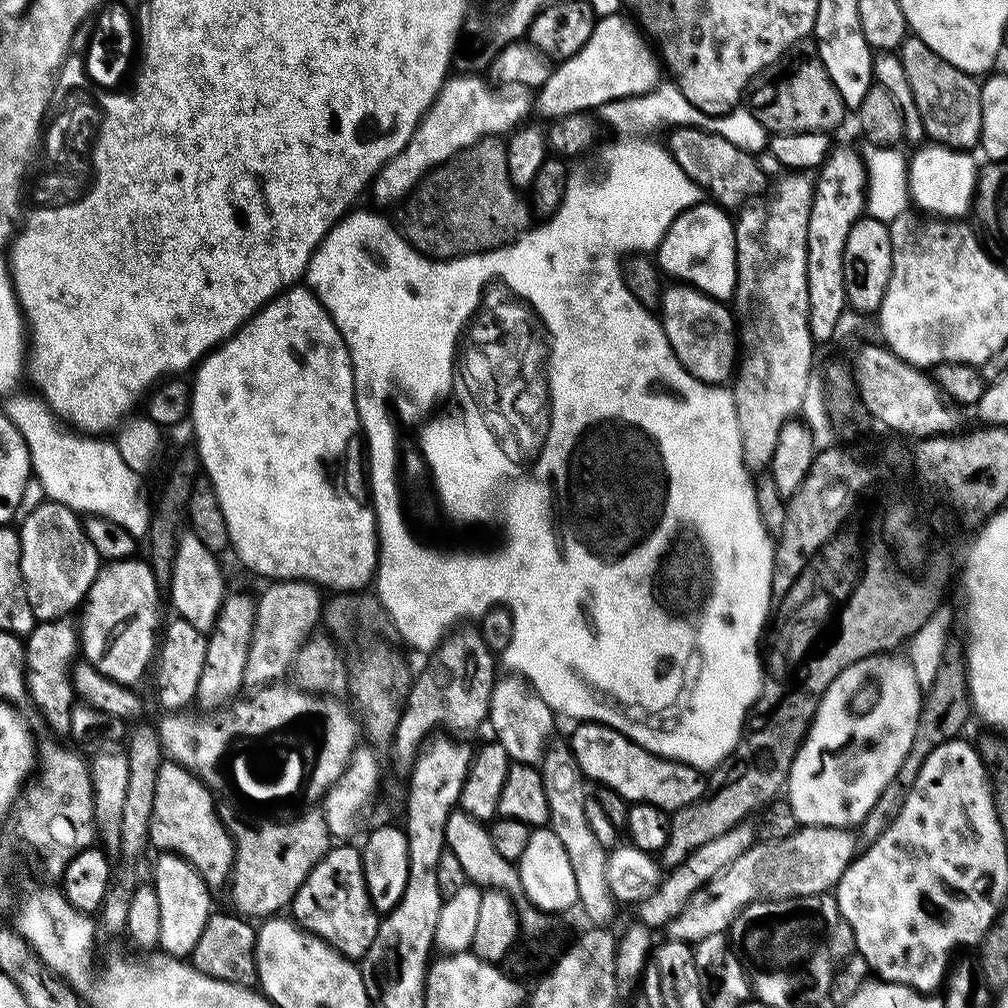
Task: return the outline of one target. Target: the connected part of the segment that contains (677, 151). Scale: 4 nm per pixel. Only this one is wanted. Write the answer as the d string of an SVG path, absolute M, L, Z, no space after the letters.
M673 127L668 133L666 147L672 161L693 185L705 188L711 199L725 210L739 210L753 198L760 198L769 191L770 179L760 169L755 155L740 149L718 133L703 127Z

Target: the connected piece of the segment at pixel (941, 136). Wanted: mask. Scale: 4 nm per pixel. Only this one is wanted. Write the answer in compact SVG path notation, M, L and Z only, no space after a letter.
M915 34L904 37L903 44L898 49L898 55L902 66L905 68L906 82L909 83L912 91L910 101L911 107L916 107L919 127L924 128L928 135L927 139L933 144L943 144L946 148L957 150L972 150L979 145L980 135L982 134L982 98L980 97L981 81L973 73L958 70L946 58L939 56L926 42L922 42Z

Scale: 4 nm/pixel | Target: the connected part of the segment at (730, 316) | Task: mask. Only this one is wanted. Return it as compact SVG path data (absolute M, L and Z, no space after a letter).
M672 282L660 293L658 316L680 365L695 380L724 386L733 379L738 368L738 324L733 309L720 303L724 302L687 282Z

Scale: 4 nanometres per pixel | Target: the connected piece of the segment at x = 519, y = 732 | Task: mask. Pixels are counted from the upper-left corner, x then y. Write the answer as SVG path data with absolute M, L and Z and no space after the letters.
M515 679L495 681L492 701L488 707L488 720L496 731L495 739L506 750L509 761L536 766L543 761L549 747L548 738L552 732L554 713L550 706L546 706L543 695L533 691L523 679Z

